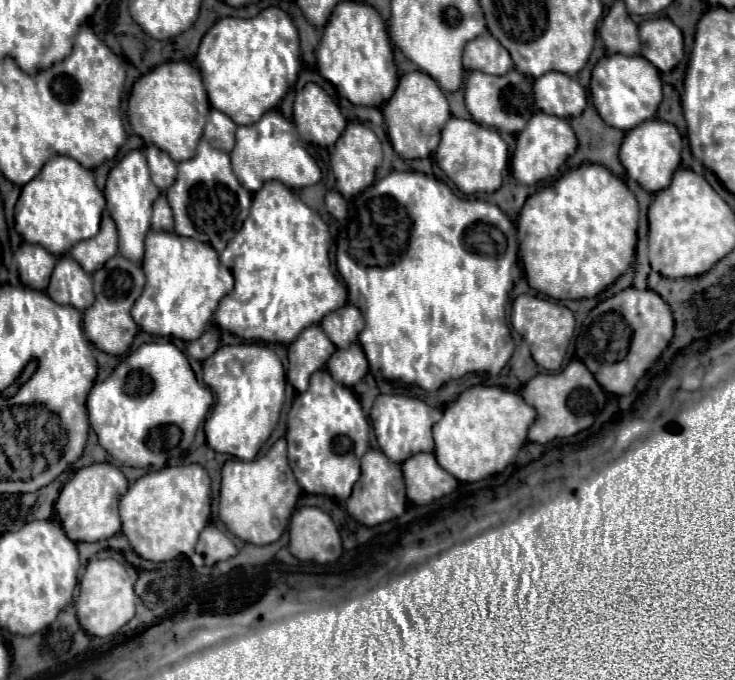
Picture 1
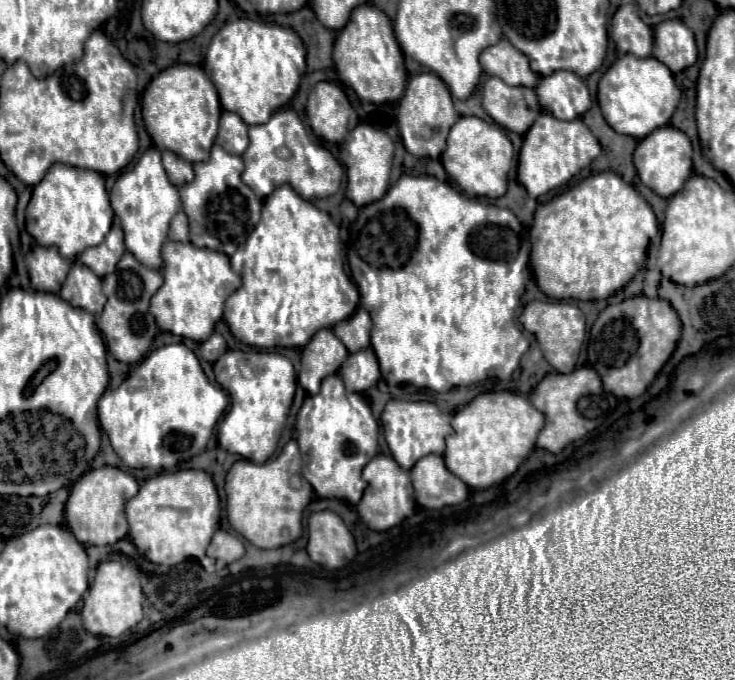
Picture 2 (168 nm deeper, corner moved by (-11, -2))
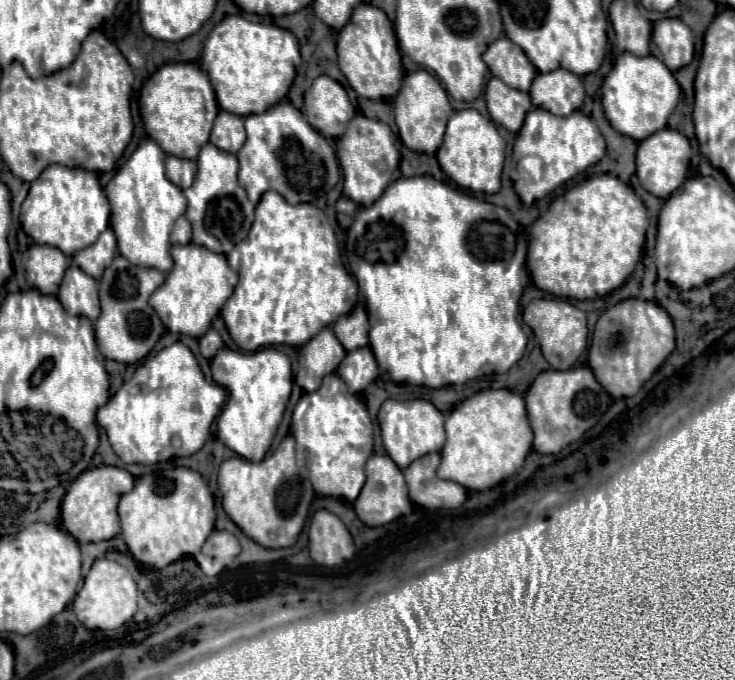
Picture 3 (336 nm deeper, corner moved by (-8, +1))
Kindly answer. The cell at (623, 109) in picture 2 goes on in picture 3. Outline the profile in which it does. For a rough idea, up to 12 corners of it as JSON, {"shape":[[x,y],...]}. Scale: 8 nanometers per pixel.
{"shape":[[618,55],[600,91],[618,133],[664,129],[680,97],[652,55]]}

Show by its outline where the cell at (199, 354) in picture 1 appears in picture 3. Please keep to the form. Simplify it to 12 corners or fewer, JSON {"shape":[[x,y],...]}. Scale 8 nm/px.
{"shape":[[214,329],[200,337],[200,353],[212,359],[222,347]]}

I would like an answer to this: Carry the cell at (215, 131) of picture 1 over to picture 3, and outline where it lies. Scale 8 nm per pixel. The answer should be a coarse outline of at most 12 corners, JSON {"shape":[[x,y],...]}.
{"shape":[[220,111],[210,143],[228,153],[244,145],[244,119]]}

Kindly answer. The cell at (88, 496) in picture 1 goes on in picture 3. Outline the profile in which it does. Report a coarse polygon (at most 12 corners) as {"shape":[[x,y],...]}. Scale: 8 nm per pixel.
{"shape":[[110,465],[84,471],[62,501],[78,541],[120,533],[120,495],[134,477]]}

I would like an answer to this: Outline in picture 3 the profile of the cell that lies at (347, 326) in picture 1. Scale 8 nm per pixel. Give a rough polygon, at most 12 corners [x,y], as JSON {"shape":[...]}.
{"shape":[[362,305],[332,325],[346,351],[368,345],[368,317]]}

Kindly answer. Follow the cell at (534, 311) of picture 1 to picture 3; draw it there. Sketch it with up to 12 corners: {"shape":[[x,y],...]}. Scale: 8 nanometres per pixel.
{"shape":[[532,299],[524,323],[554,369],[586,347],[586,313],[568,301]]}

